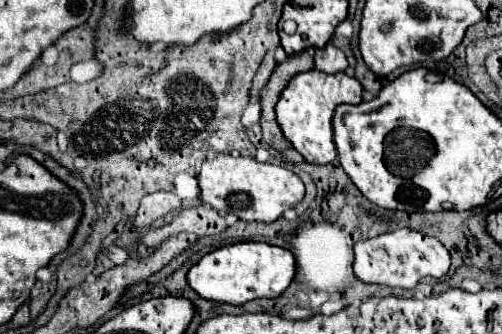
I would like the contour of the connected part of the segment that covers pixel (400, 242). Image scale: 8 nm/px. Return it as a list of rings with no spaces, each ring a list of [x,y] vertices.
[[[400,229],[378,235],[368,241],[358,241],[354,245],[354,255],[356,255],[354,273],[360,281],[388,285],[388,287],[412,289],[424,275],[440,279],[450,269],[448,249],[436,237],[426,237],[414,229]]]

